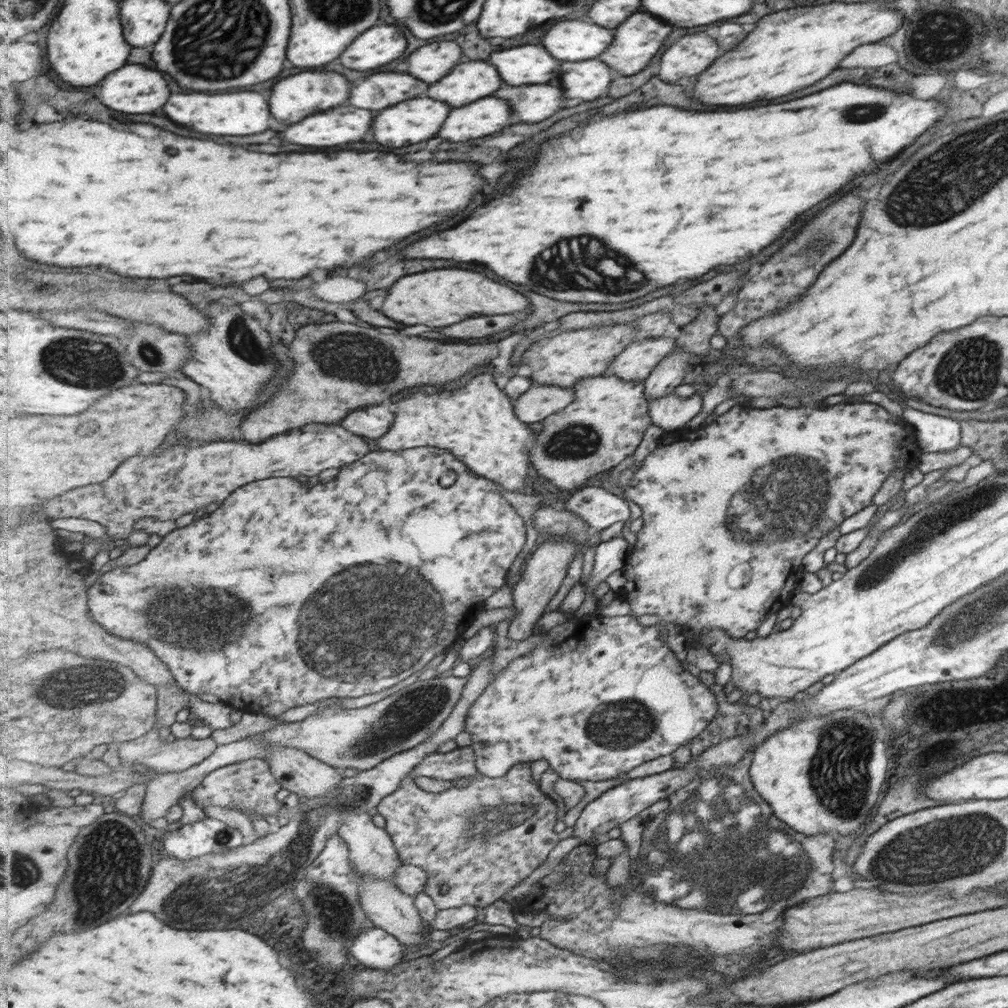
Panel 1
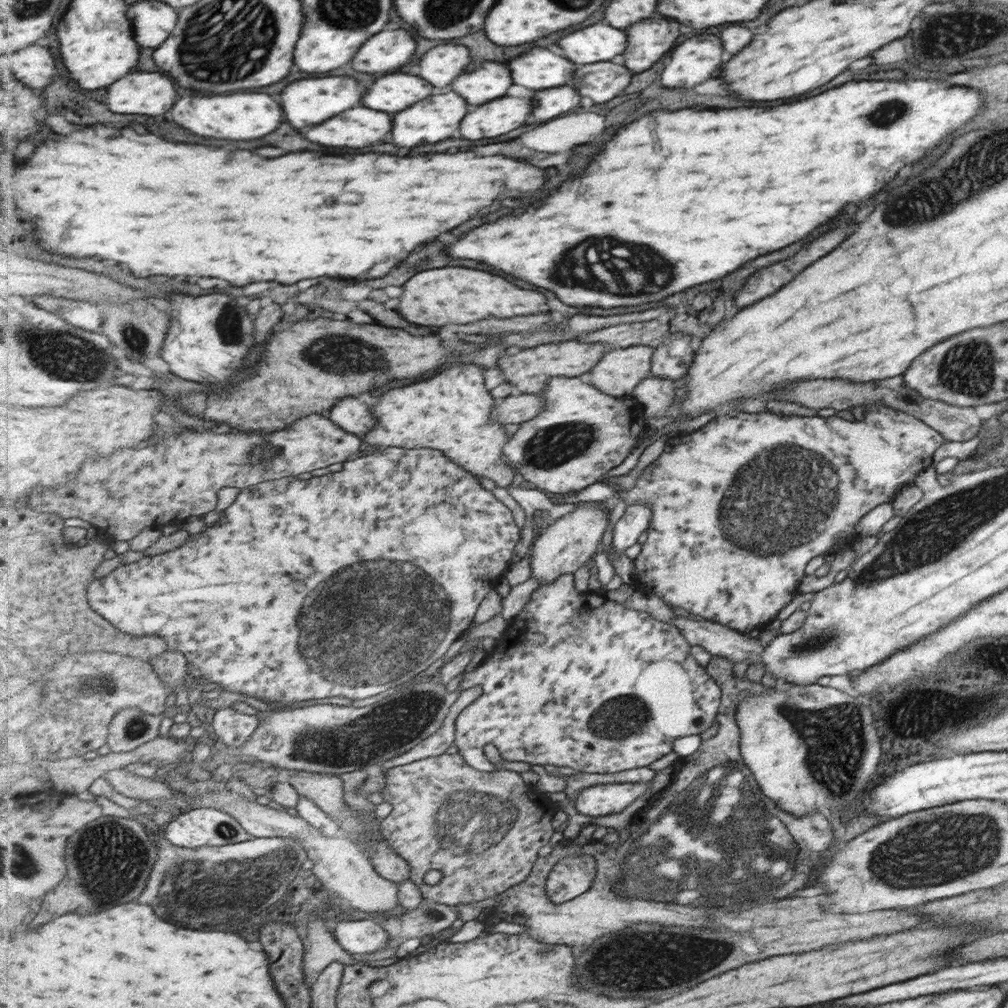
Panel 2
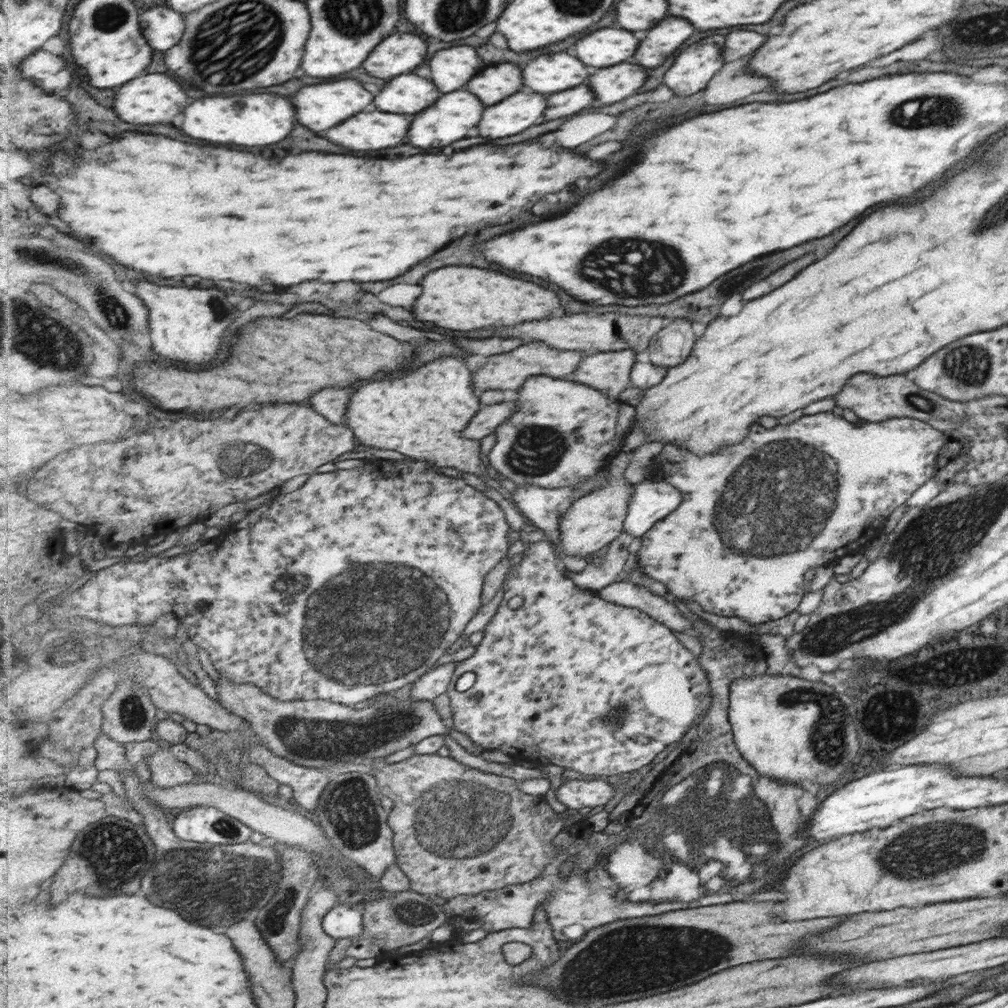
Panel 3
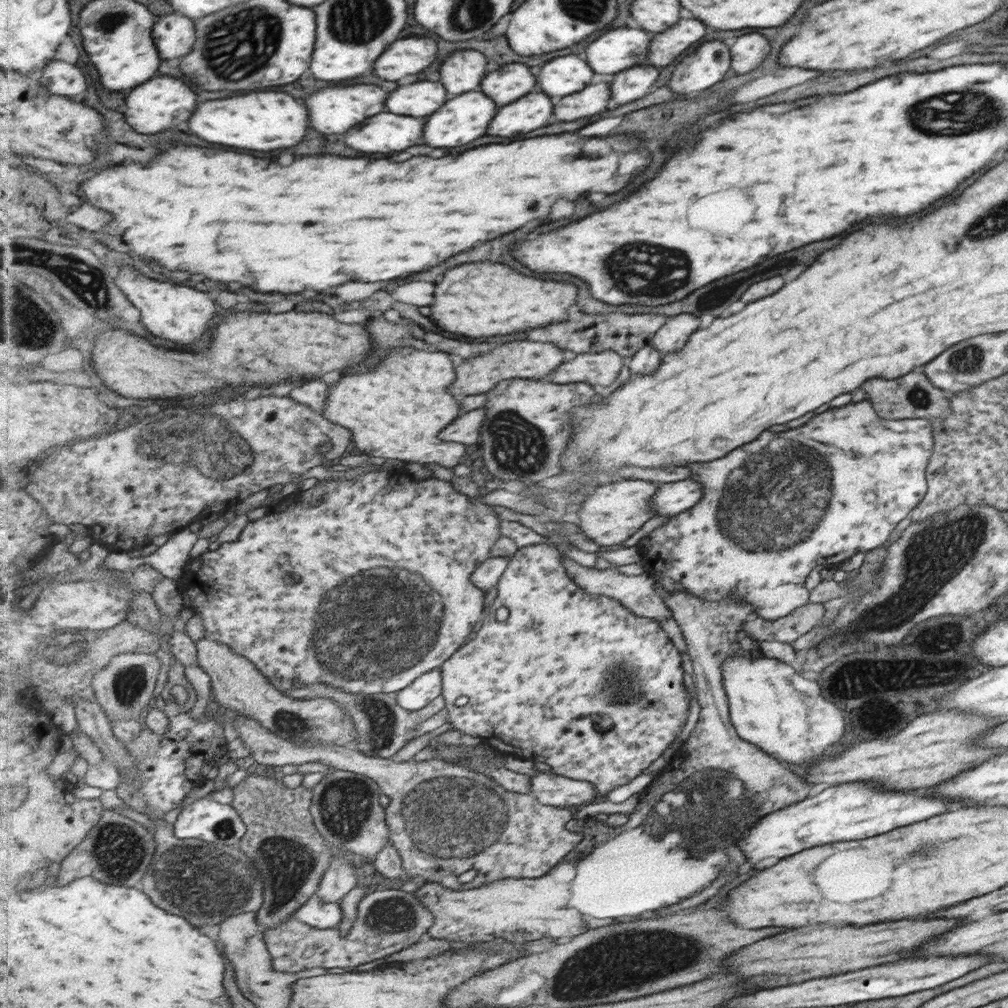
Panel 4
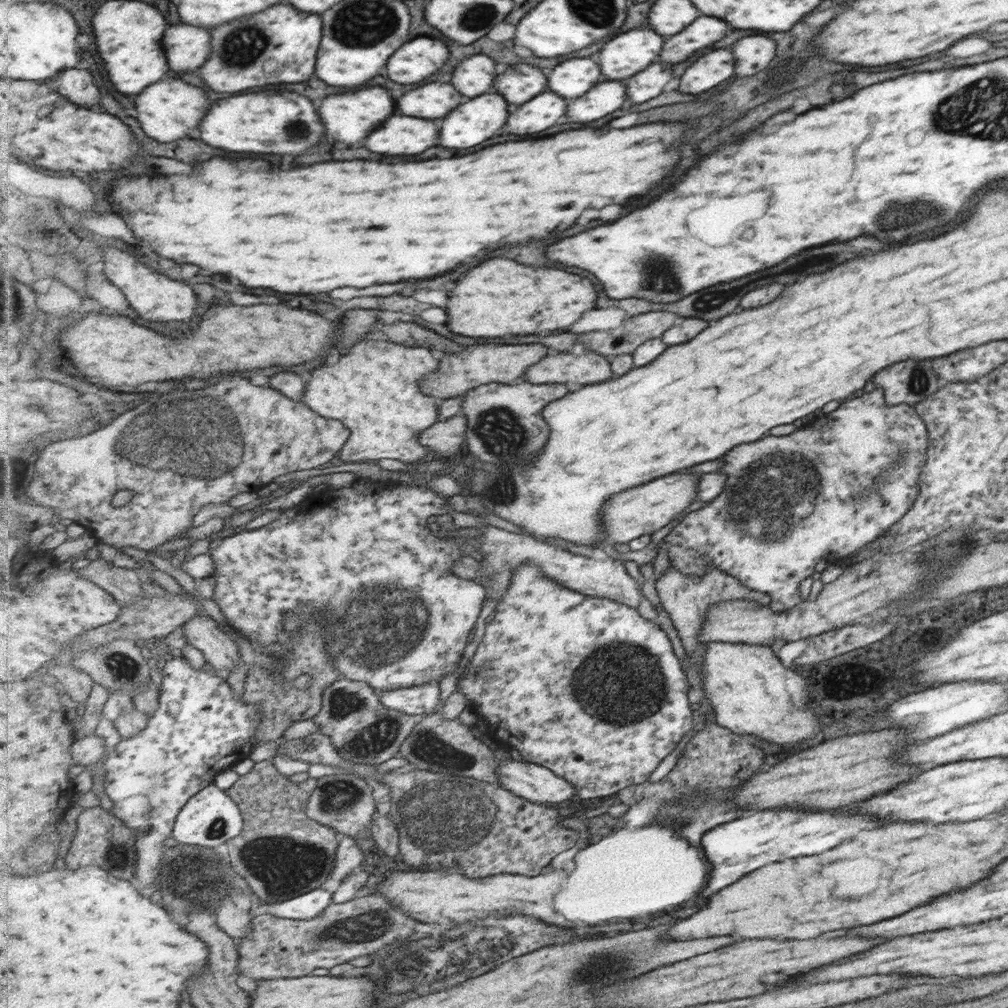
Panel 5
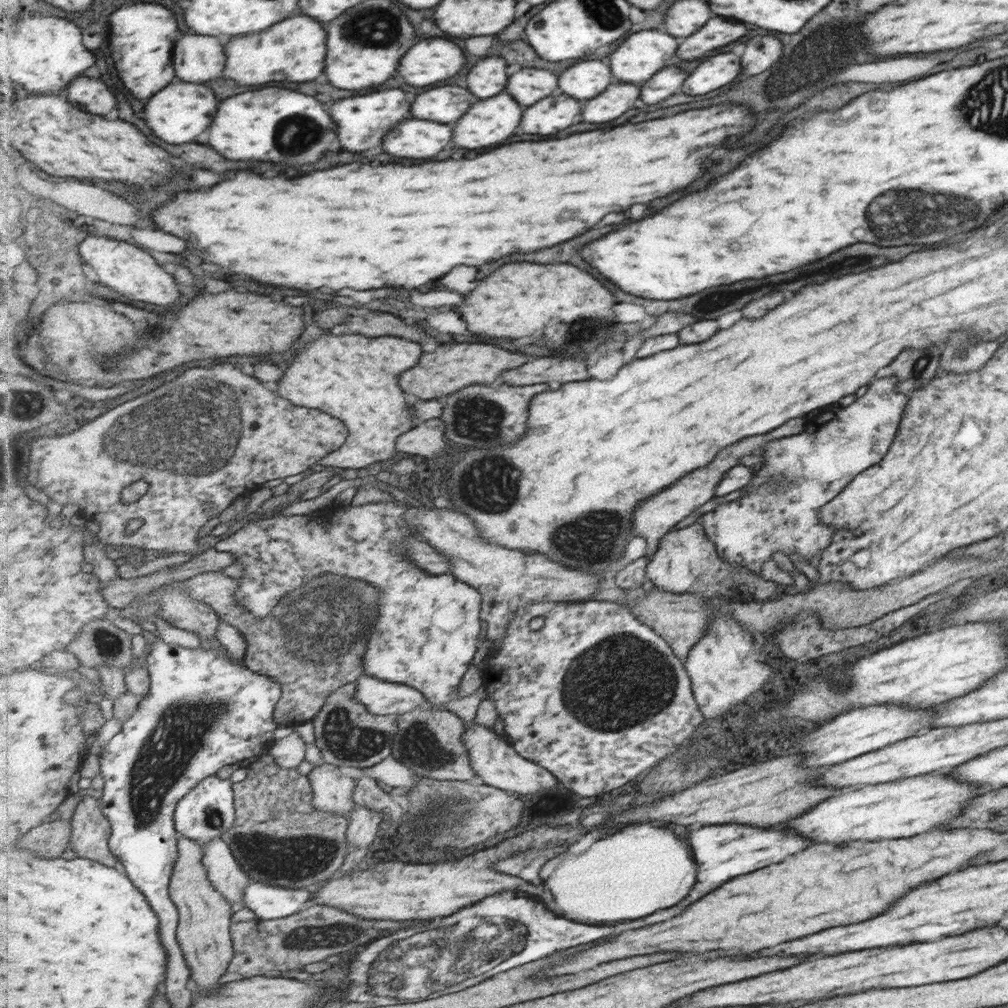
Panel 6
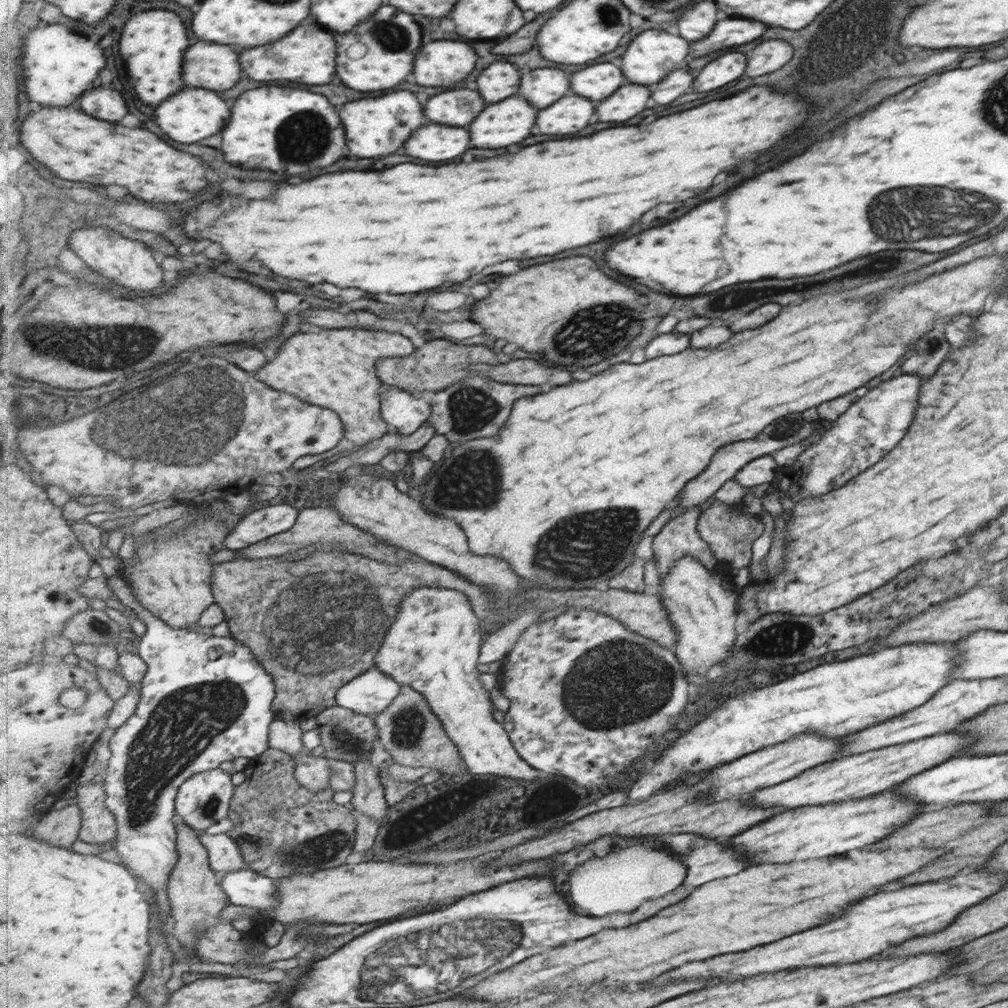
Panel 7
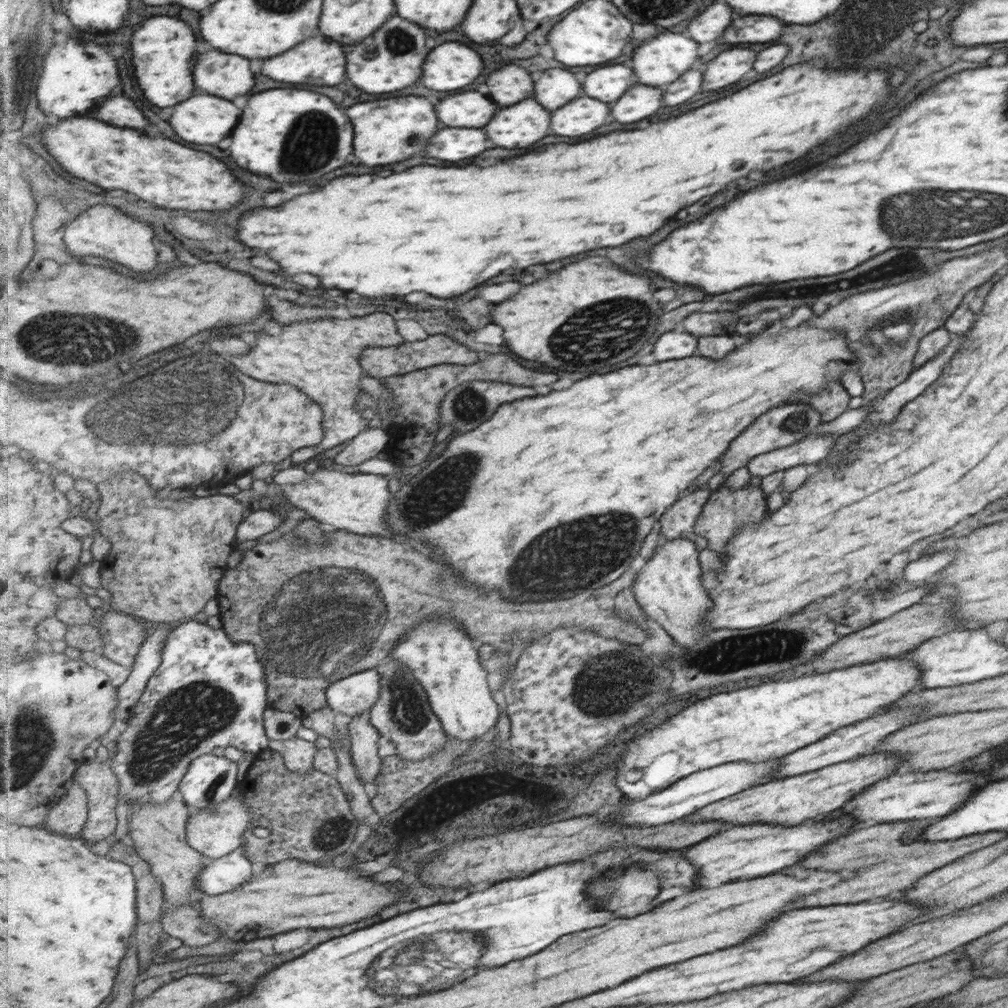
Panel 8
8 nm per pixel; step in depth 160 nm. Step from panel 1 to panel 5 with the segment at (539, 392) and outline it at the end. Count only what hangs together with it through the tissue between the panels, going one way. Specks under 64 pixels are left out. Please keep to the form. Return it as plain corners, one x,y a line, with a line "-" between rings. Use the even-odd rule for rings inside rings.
463,414
454,416
446,421
436,422
427,429
419,439
423,446
433,451
433,456
445,456
453,459
458,452
467,454
466,432
469,429
469,418

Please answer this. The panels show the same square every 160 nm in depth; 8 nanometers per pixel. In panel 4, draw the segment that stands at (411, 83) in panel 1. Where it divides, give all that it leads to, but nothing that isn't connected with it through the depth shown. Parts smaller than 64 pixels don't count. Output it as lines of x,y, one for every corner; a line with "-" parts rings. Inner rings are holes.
415,82
409,86
399,86
389,100
387,108
393,114
407,116
431,116
447,102
447,90
441,82

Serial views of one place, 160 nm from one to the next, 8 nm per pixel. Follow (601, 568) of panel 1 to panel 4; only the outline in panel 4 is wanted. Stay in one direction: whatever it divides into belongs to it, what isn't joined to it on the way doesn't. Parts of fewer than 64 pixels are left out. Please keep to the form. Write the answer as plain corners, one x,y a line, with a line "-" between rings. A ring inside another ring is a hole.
681,480
661,484
652,498
653,518
673,516
695,506
701,498
701,484
693,480

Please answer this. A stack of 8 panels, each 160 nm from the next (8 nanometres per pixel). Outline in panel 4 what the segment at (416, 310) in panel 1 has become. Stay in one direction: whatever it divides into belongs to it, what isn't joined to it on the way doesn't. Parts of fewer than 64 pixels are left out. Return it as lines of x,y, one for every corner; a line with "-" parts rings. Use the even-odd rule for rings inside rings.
473,262
473,264
463,264
445,274
445,280
437,284
435,290
435,304
431,318
443,326
449,332
455,334
465,334
465,336
505,336
513,332
521,332
527,328
539,328
539,326
549,326
557,322
567,322
569,320
569,308
577,302
579,288
569,282
555,282
555,280
541,280
541,278
531,278
525,274
515,272
511,266
501,264
501,262

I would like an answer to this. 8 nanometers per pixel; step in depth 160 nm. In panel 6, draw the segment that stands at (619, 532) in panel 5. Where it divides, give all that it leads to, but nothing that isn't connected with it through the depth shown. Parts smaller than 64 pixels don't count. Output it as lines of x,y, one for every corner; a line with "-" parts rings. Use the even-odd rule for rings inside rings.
793,418
791,422
787,422
787,426
779,426
779,430
771,430
771,434
765,436
755,436
755,438
745,438
743,442
735,442
735,446
727,446
727,450
723,450
723,454
719,454
719,458
715,458
715,462
711,462
711,466
703,466
699,470
693,470
687,476
683,476
679,482
675,482
673,486
669,486
663,493
645,500
634,515
634,536
645,537
648,540
648,546
652,552
649,556
645,556
651,560
658,549
659,543
666,534
683,518
689,516
691,512
697,510
701,504
705,504
708,500
716,495
718,483
727,473
727,470
738,465
741,456
753,455
753,452
759,452
769,441
777,440
777,438
785,438
803,432
803,418

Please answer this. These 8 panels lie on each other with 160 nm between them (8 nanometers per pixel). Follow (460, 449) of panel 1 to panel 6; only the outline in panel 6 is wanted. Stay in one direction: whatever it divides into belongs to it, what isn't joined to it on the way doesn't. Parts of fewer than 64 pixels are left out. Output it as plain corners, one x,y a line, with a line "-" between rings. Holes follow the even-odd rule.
325,334
301,346
301,350
297,350
297,356
285,370
285,376
278,380
278,393
297,406
321,409
334,415
335,418
342,419
350,430
350,436
342,448
319,460
318,464
336,468
340,472
343,469
365,468
370,464
381,463
397,456
398,438
415,428
414,414
411,418
409,410
412,398
402,389
399,378
406,370
418,365
423,353
421,344
409,342
405,338
398,336
367,338
361,334
345,334
345,336

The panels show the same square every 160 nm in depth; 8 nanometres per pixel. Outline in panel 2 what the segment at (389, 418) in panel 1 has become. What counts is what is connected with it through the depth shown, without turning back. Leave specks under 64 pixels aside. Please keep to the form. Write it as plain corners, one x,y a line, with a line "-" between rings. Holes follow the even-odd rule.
345,398
343,402
339,402
339,406
329,412
329,418
353,434
365,434
377,424
371,414
371,406
361,404
357,398

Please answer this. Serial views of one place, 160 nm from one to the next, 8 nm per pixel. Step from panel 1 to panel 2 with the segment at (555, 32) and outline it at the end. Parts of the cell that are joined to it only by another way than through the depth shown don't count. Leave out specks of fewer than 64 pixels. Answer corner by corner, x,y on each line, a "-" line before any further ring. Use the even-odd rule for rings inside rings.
595,24
565,36
559,44
573,62
593,64
623,54
627,48
627,34
607,24

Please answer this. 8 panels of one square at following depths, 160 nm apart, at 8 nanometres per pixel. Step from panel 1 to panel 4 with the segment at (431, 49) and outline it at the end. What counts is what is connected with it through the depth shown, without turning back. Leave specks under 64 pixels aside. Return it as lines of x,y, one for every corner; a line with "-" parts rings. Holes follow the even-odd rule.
461,50
447,58
441,66
443,84
451,94
465,94
477,90
487,74
487,58
479,50

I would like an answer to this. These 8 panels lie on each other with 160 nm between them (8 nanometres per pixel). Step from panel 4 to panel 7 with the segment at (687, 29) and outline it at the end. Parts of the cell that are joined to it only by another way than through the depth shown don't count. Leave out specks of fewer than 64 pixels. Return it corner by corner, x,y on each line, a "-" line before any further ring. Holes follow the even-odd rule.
727,18
715,24
715,30
707,34
701,42
691,42
691,56
703,56
719,48
747,44
759,38
765,32
765,26
755,20
741,20
741,18

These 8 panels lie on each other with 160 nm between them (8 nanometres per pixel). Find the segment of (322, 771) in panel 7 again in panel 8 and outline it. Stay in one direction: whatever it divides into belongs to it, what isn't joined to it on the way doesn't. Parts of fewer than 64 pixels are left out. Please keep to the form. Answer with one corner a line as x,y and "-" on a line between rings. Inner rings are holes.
298,736
282,741
270,739
270,749
280,752
286,759
286,766
298,773
309,773
314,768
314,758
318,753
313,742

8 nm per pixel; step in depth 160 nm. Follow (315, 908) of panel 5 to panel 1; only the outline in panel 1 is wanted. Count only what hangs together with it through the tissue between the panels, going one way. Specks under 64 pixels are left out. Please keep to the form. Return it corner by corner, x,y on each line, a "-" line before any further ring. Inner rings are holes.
377,926
365,930
355,940
350,954
365,967
381,971
395,970
405,956
401,942

